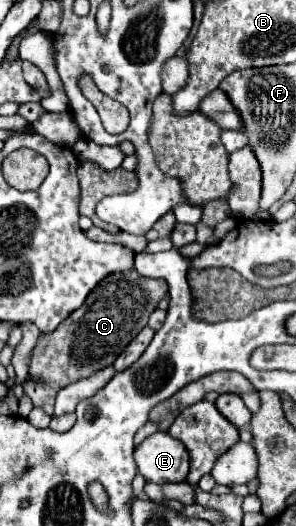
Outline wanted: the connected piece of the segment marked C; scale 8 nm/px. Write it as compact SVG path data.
M137 270L109 274L89 294L83 306L69 314L69 318L65 318L57 330L39 336L29 358L27 380L23 382L25 394L35 406L41 406L47 414L53 414L57 392L111 366L123 348L145 328L149 314L157 308L165 294L167 284L163 280L141 278Z

